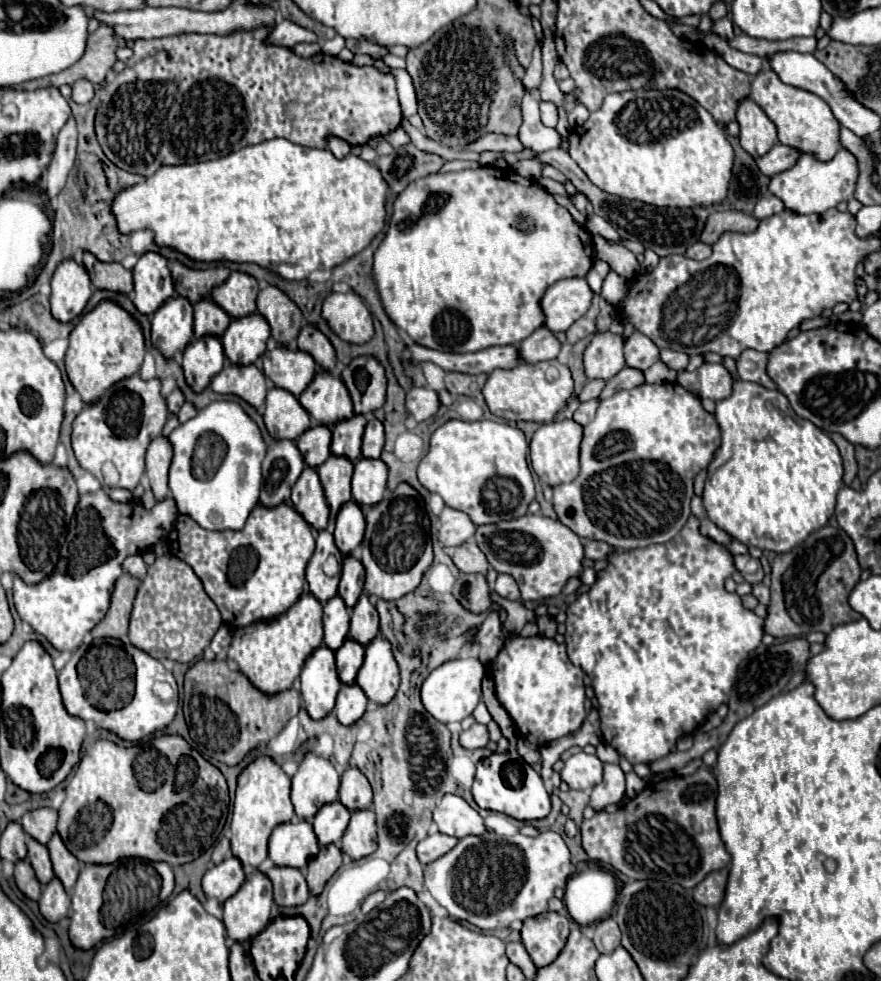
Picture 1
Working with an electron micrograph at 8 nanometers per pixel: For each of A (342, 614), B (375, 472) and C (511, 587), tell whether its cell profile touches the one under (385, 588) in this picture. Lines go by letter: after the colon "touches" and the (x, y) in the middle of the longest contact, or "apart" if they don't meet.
A: apart
B: touches (373, 505)
C: apart

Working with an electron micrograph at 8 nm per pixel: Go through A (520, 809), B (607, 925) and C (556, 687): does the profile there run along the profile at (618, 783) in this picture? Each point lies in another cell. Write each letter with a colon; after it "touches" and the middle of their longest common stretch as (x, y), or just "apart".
A: apart
B: apart
C: apart

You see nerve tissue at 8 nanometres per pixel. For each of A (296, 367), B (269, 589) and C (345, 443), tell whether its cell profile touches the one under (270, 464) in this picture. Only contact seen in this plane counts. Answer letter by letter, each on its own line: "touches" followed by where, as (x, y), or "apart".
A: apart
B: touches (274, 505)
C: apart

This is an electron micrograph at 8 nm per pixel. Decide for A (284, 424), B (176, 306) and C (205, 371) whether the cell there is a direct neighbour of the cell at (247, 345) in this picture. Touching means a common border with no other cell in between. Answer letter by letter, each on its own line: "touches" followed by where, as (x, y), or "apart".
A: apart
B: apart
C: touches (223, 348)

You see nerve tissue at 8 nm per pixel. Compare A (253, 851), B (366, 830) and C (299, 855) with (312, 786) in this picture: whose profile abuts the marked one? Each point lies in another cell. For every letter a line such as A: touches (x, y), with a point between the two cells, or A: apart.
A: touches (291, 800)
B: apart
C: touches (305, 819)

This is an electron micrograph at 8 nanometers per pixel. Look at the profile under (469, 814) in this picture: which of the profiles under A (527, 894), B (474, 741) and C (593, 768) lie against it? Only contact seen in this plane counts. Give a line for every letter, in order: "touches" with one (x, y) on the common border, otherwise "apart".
A: touches (473, 835)
B: apart
C: apart

